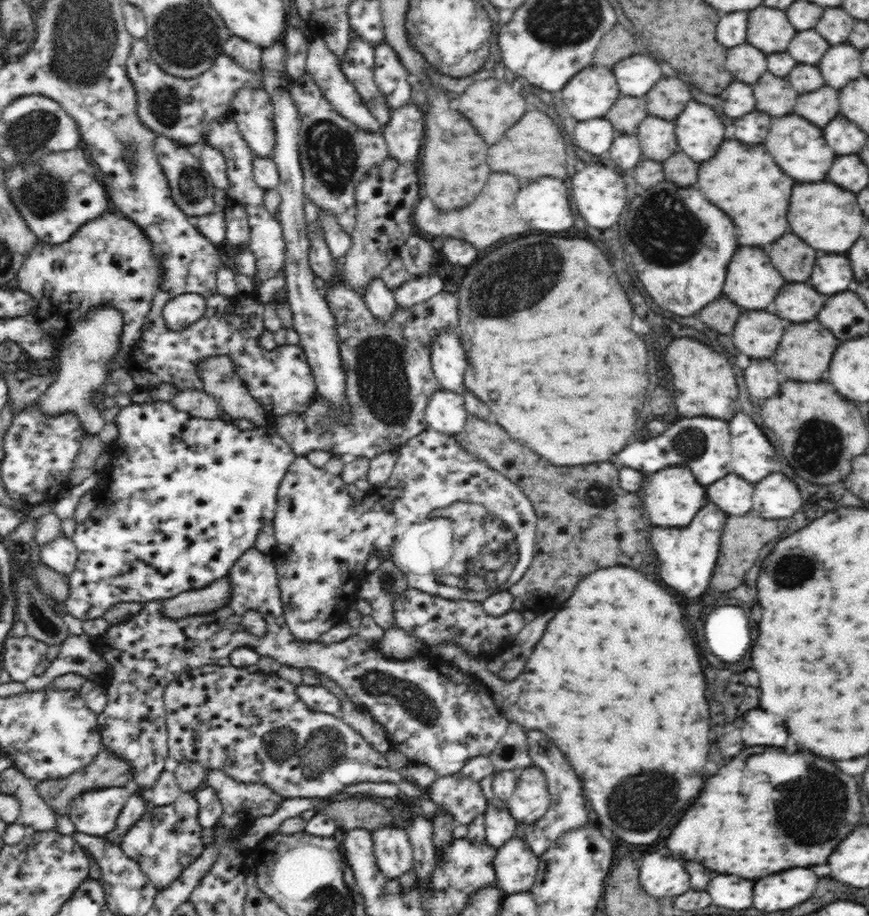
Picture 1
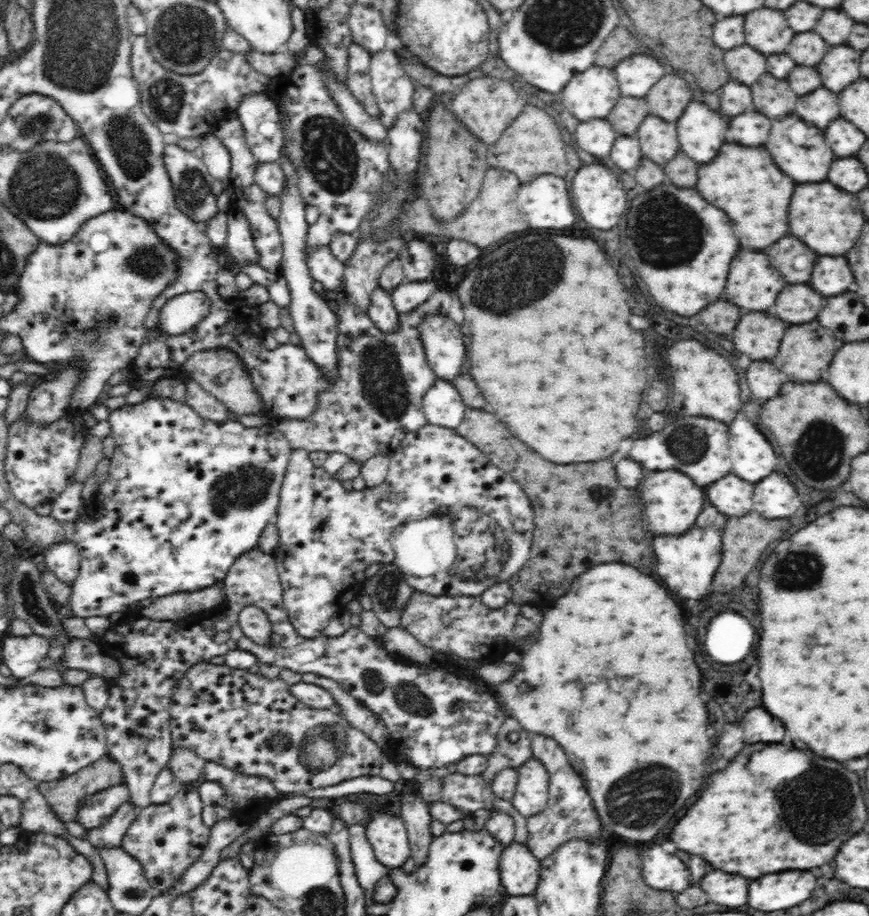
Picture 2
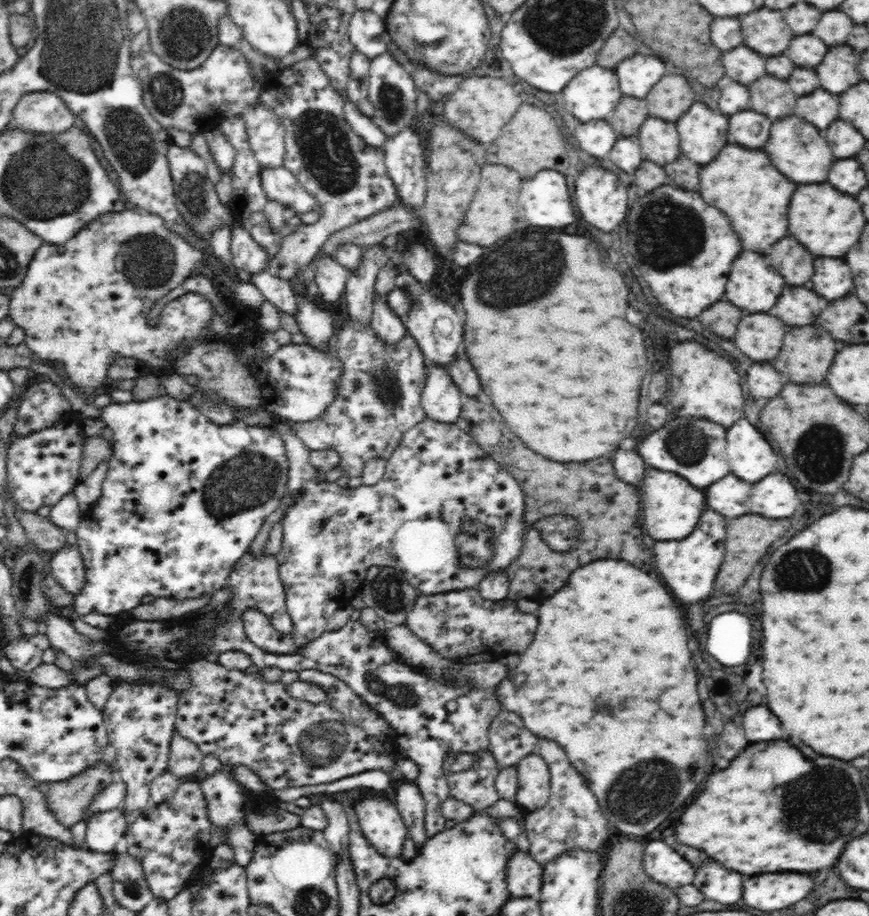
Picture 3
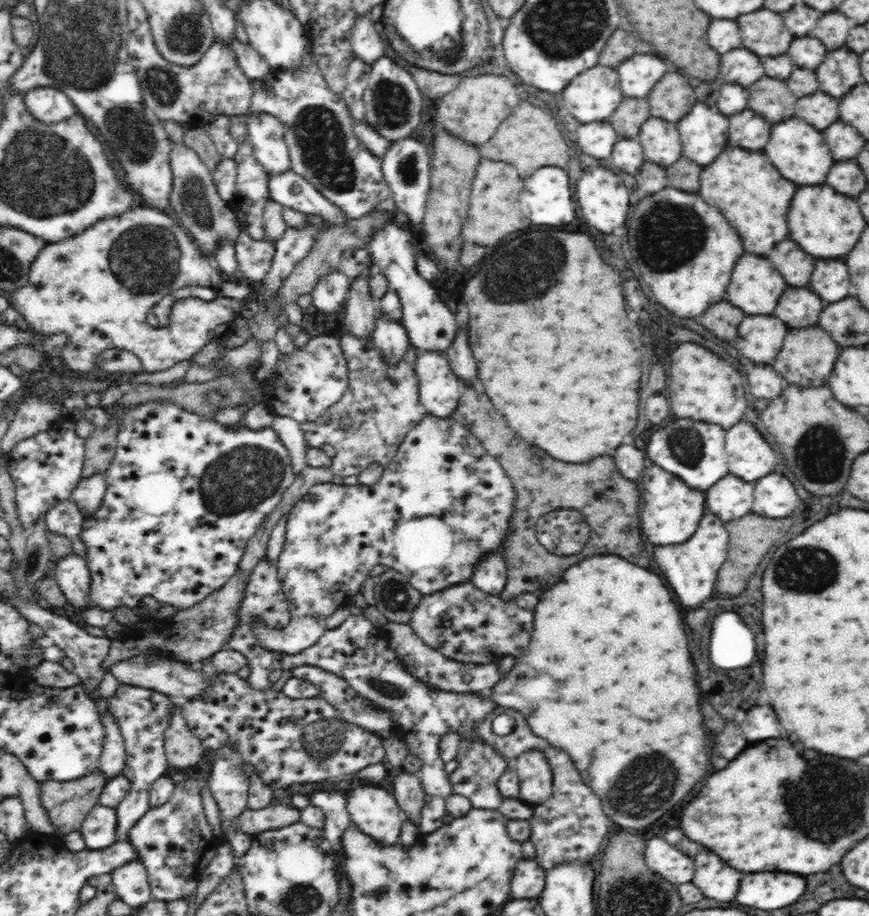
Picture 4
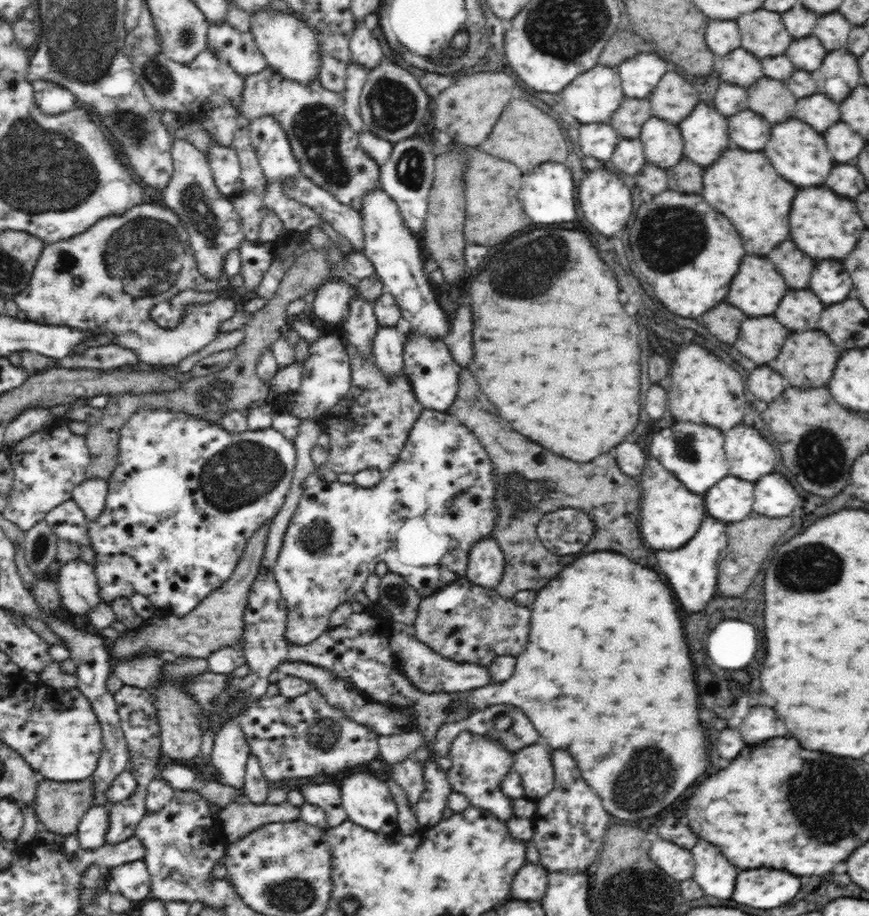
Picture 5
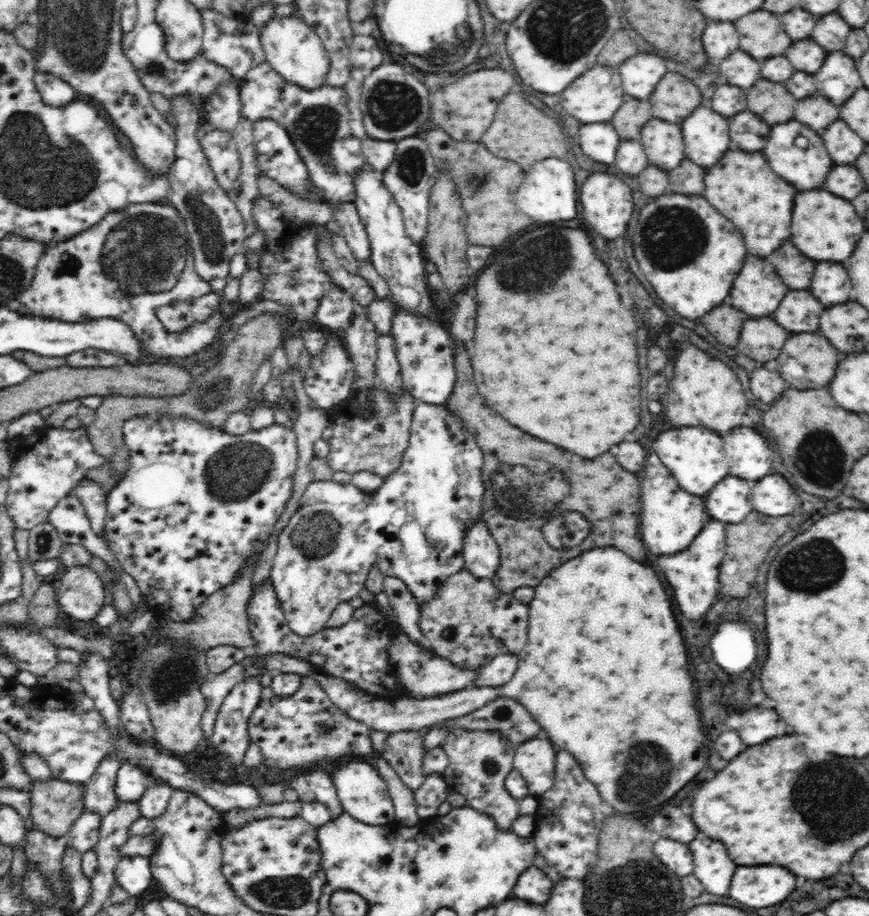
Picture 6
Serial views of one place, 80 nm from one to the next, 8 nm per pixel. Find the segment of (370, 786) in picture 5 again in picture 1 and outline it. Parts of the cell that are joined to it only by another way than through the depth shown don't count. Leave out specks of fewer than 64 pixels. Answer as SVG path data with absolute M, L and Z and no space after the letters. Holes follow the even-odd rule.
M374 828L371 831L377 865L388 879L397 880L413 868L413 850L407 831L401 828Z

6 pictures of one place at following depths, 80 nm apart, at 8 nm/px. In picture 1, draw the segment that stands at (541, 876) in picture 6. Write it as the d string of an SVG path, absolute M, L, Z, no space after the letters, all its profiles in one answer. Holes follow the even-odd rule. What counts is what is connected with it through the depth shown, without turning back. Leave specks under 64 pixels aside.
M517 835L496 851L495 877L497 887L505 895L531 890L539 872L539 856Z

